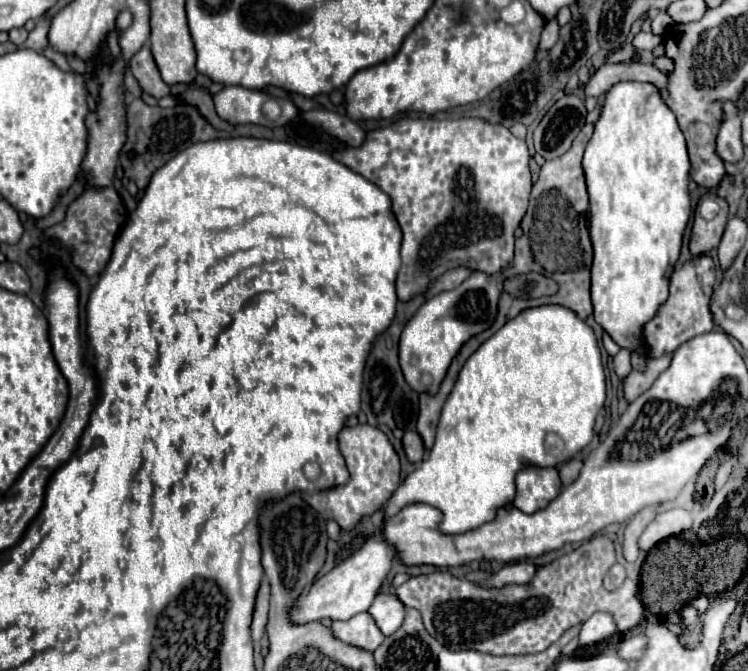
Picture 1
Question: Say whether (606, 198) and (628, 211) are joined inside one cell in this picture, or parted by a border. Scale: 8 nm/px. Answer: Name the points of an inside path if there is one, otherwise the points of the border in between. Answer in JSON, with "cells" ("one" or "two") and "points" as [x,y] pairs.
{"cells":"one","points":[[605,212]]}

